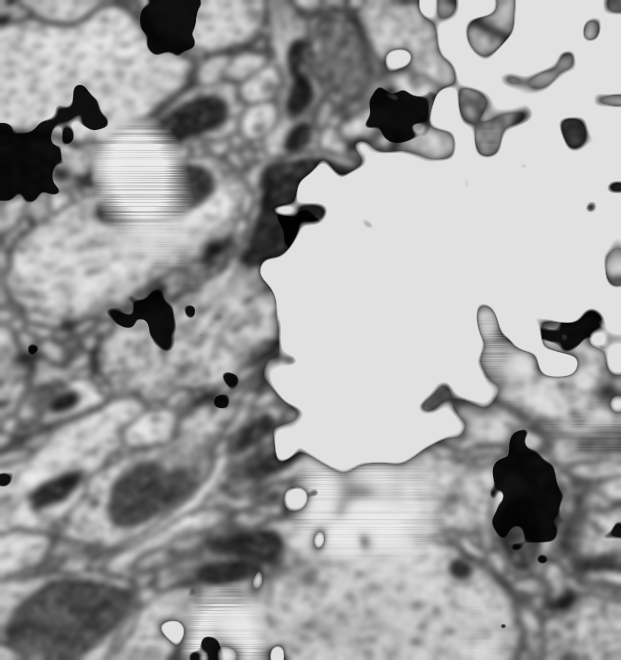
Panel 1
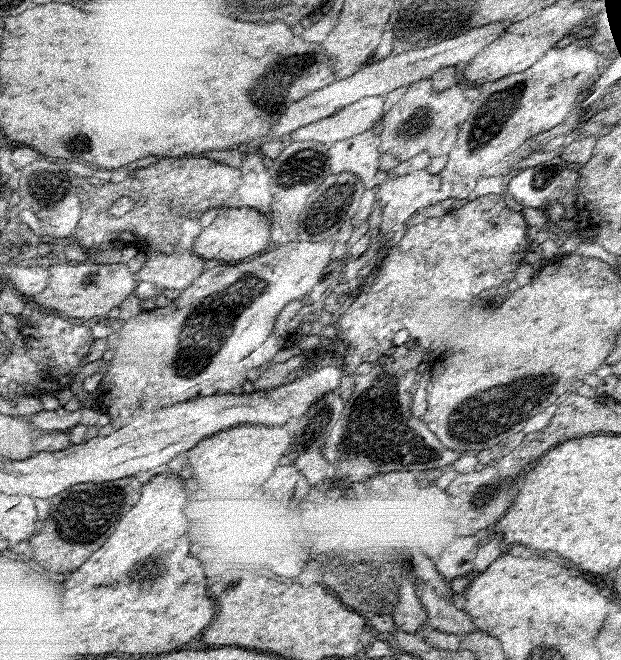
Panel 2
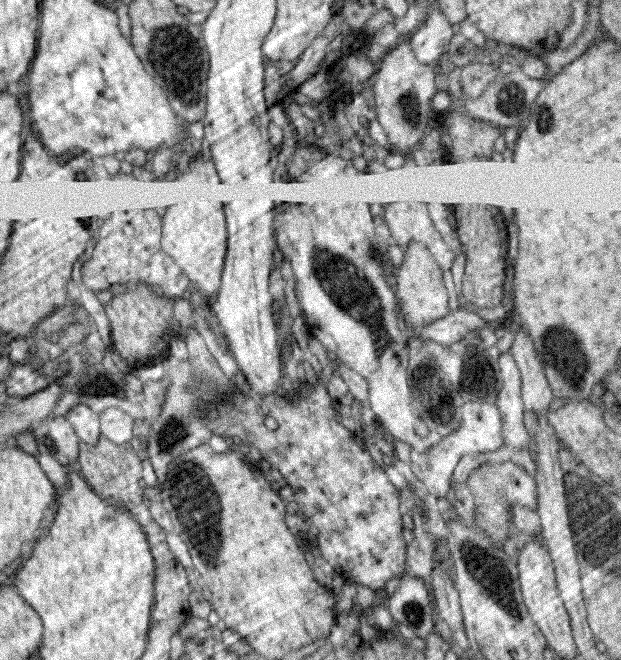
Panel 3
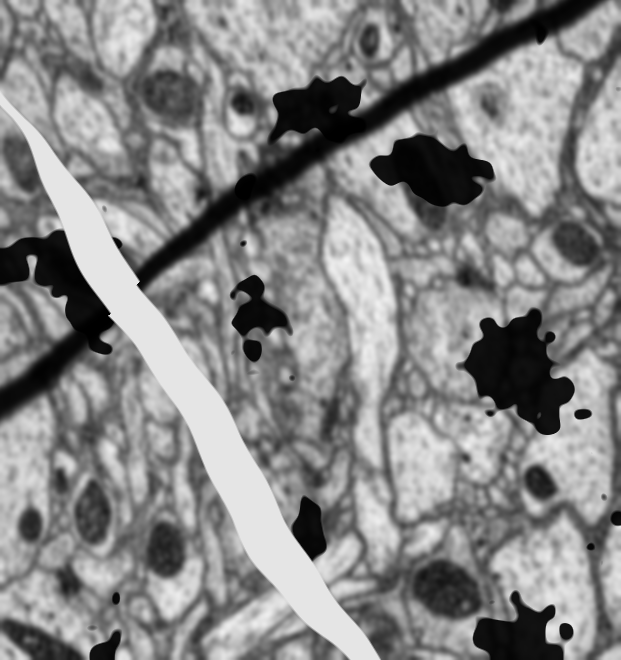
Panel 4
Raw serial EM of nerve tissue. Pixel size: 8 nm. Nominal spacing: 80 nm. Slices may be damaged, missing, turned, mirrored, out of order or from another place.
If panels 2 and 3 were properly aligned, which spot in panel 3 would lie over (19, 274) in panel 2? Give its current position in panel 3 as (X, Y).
(426, 44)

